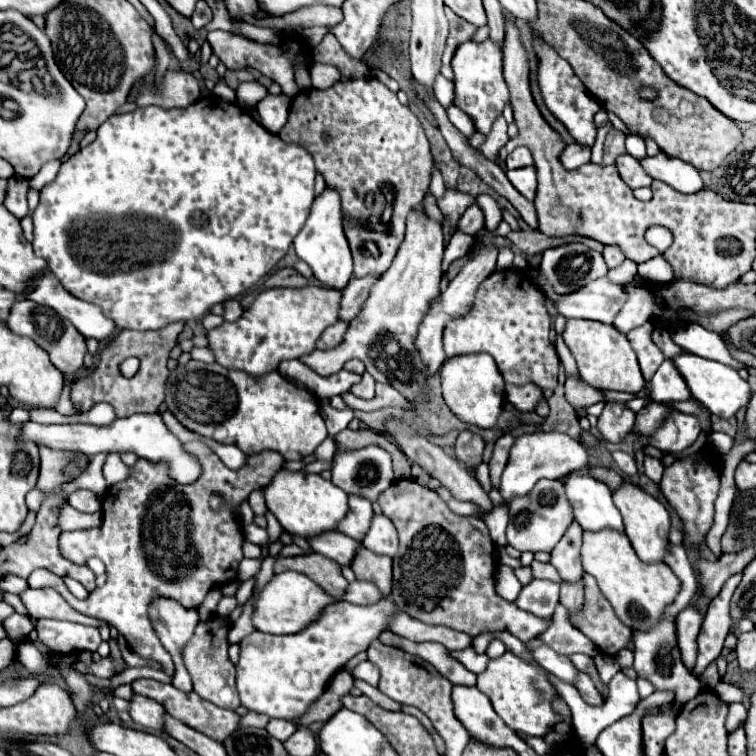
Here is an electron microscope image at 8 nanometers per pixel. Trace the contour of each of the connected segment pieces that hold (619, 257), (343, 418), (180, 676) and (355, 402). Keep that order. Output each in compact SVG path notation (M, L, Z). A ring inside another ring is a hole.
M611 245L603 247L603 257L605 257L609 267L619 267L625 261L625 255L621 253L621 249L619 247L611 247Z
M323 399L321 401L321 415L325 417L325 423L327 423L327 431L329 431L329 437L337 437L337 433L341 429L345 429L345 425L353 419L353 411L351 409L343 409L343 411L335 411L329 407L329 399Z
M159 599L151 605L151 623L159 641L175 661L173 685L181 691L193 691L193 681L183 663L183 647L193 637L193 631L199 623L199 613L195 609L177 605L177 601Z
M377 383L377 395L373 399L364 400L351 392L346 392L341 397L348 407L366 412L383 409L383 407L399 407L403 411L413 411L409 401L401 397L389 383Z

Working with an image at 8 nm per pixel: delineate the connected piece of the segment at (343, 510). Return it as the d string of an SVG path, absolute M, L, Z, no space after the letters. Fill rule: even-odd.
M279 469L277 477L265 487L265 501L269 511L277 517L281 527L287 529L287 533L305 539L317 537L325 531L335 531L349 511L347 493L337 489L337 485L331 481L325 481L319 475L301 475L283 469Z

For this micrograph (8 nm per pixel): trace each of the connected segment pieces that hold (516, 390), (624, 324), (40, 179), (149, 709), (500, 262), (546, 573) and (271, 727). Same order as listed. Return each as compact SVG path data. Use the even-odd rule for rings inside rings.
M507 385L505 393L507 393L507 401L513 403L519 411L535 411L535 407L541 401L545 401L543 391L537 389L535 385L523 385L523 387Z
M629 287L629 301L617 313L613 325L619 333L629 333L631 329L643 325L653 315L653 297L645 287Z
M53 159L53 161L49 161L49 163L47 163L47 165L43 165L43 167L41 167L41 171L39 171L31 181L29 181L29 185L31 185L33 189L41 191L41 187L43 187L43 185L51 183L51 181L57 177L59 167L61 167L61 159Z
M135 695L131 701L131 709L129 715L133 717L133 721L145 729L153 729L163 733L165 731L165 707L153 699Z
M511 246L500 248L497 257L496 269L503 271L513 267L514 253Z
M533 561L533 563L531 563L531 569L533 569L533 577L539 577L539 579L551 579L551 581L559 581L559 573L557 573L557 569L555 569L551 563Z
M271 719L265 727L269 731L271 737L277 737L279 741L287 741L291 737L291 733L297 729L297 725L293 725L291 721L281 721L281 719Z

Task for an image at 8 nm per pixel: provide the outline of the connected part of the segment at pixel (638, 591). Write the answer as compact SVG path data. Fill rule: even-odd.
M605 529L597 533L585 531L581 559L585 573L597 579L601 593L611 603L619 621L635 631L647 631L659 625L665 617L665 609L675 601L675 597L681 591L679 577L665 563L663 565L643 563L637 557L635 549L631 547L629 539L613 529Z

